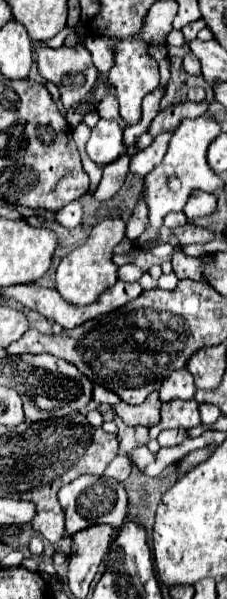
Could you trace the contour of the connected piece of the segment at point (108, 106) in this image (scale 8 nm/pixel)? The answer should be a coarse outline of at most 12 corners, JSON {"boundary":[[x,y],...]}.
{"boundary":[[112,94],[100,102],[98,114],[104,120],[116,120],[126,130],[118,114],[118,102]]}

